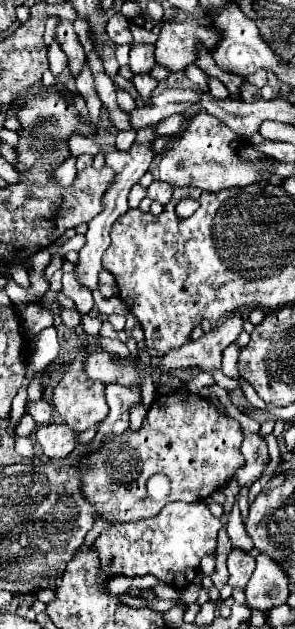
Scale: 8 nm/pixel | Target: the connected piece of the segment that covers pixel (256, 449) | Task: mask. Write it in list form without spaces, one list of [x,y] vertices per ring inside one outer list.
[[[245,435],[241,453],[245,457],[245,467],[241,467],[237,471],[237,481],[239,481],[239,487],[249,487],[249,485],[253,485],[253,481],[259,479],[261,471],[269,463],[267,445],[261,435]]]

